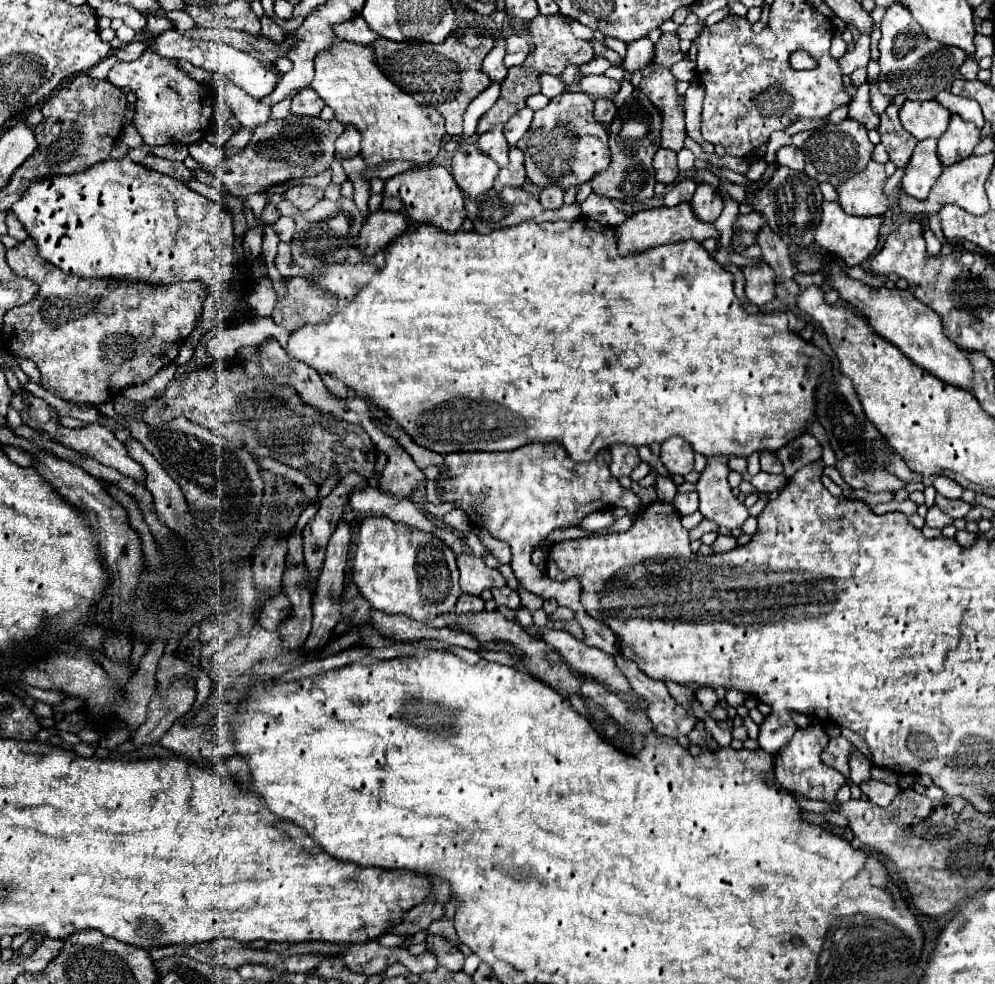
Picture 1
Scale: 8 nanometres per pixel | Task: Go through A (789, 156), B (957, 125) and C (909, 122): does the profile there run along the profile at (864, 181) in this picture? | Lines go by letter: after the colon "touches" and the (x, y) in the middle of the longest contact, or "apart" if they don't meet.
A: apart
B: apart
C: apart

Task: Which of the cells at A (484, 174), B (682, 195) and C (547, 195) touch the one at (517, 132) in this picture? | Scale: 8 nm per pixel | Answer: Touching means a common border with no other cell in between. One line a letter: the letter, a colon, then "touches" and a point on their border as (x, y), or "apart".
A: apart
B: apart
C: apart

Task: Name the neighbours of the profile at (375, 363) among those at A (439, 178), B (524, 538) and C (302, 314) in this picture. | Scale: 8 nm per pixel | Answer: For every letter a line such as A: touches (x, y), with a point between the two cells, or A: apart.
A: touches (438, 228)
B: touches (529, 443)
C: touches (320, 288)

